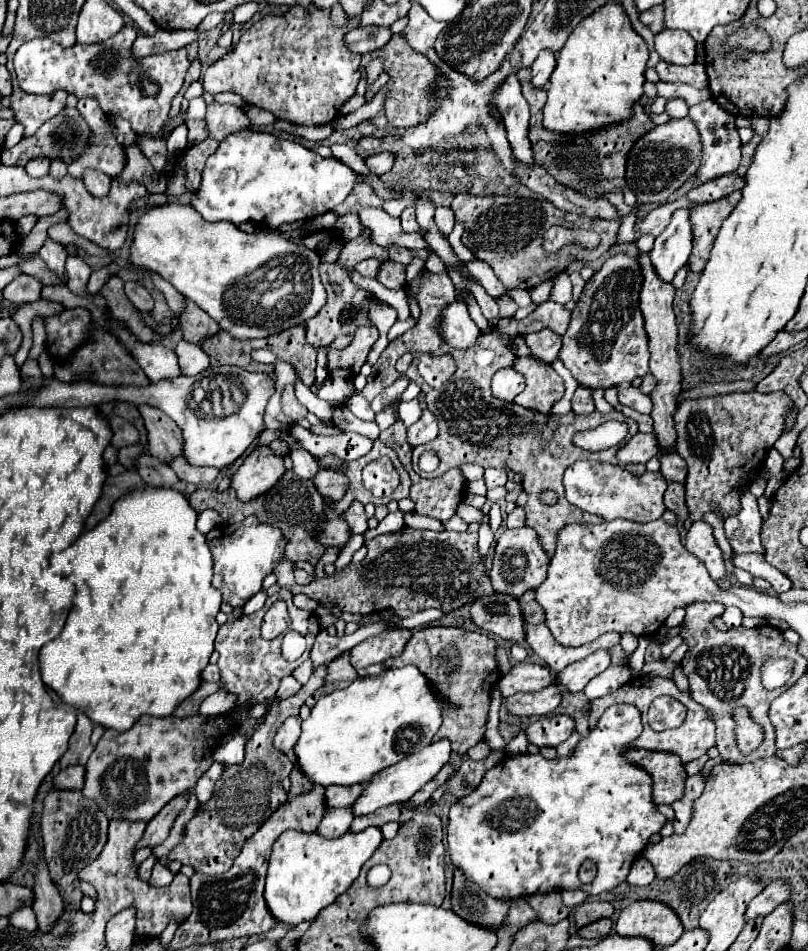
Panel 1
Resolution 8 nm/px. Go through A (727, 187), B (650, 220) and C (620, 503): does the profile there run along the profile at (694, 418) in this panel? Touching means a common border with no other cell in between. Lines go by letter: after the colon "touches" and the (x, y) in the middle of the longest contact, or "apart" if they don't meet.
A: apart
B: apart
C: touches (685, 501)

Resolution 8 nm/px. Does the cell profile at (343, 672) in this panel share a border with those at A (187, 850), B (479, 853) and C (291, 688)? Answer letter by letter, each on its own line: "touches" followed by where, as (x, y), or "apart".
A: touches (325, 674)
B: apart
C: apart

